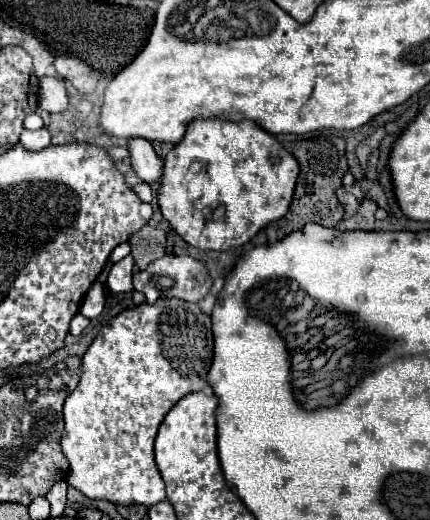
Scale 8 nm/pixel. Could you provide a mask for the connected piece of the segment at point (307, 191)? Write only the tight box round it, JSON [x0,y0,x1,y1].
[266,136,346,244]

